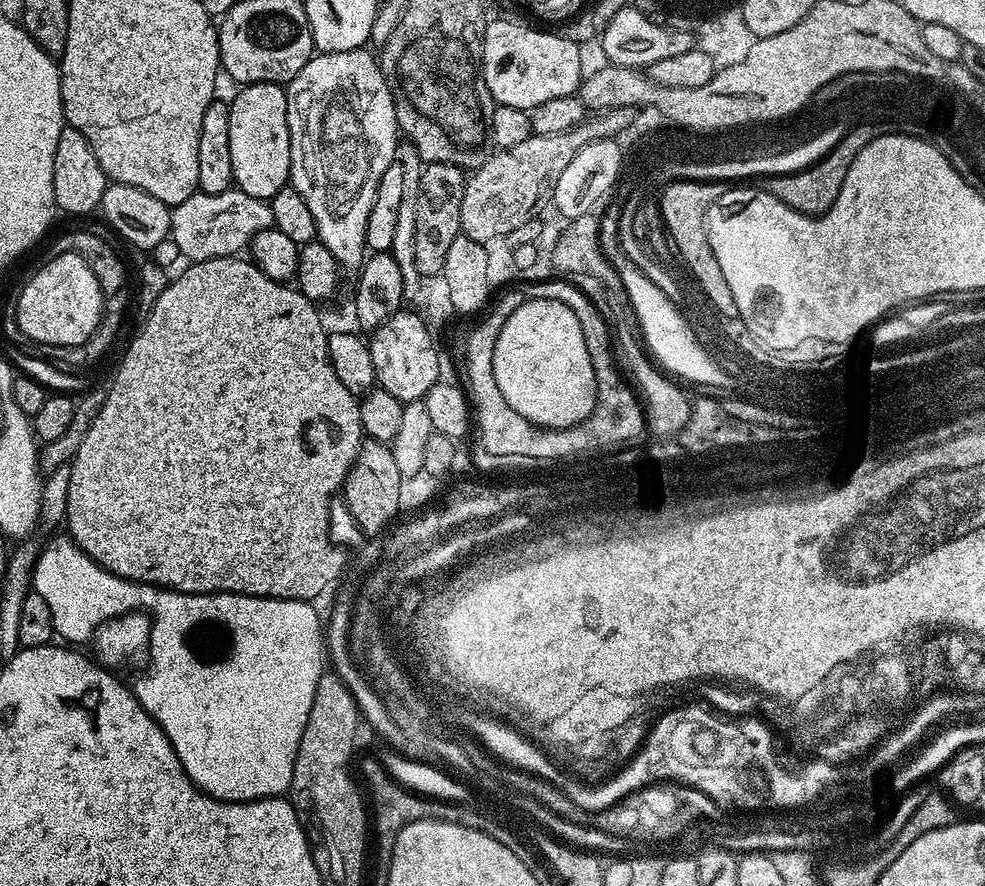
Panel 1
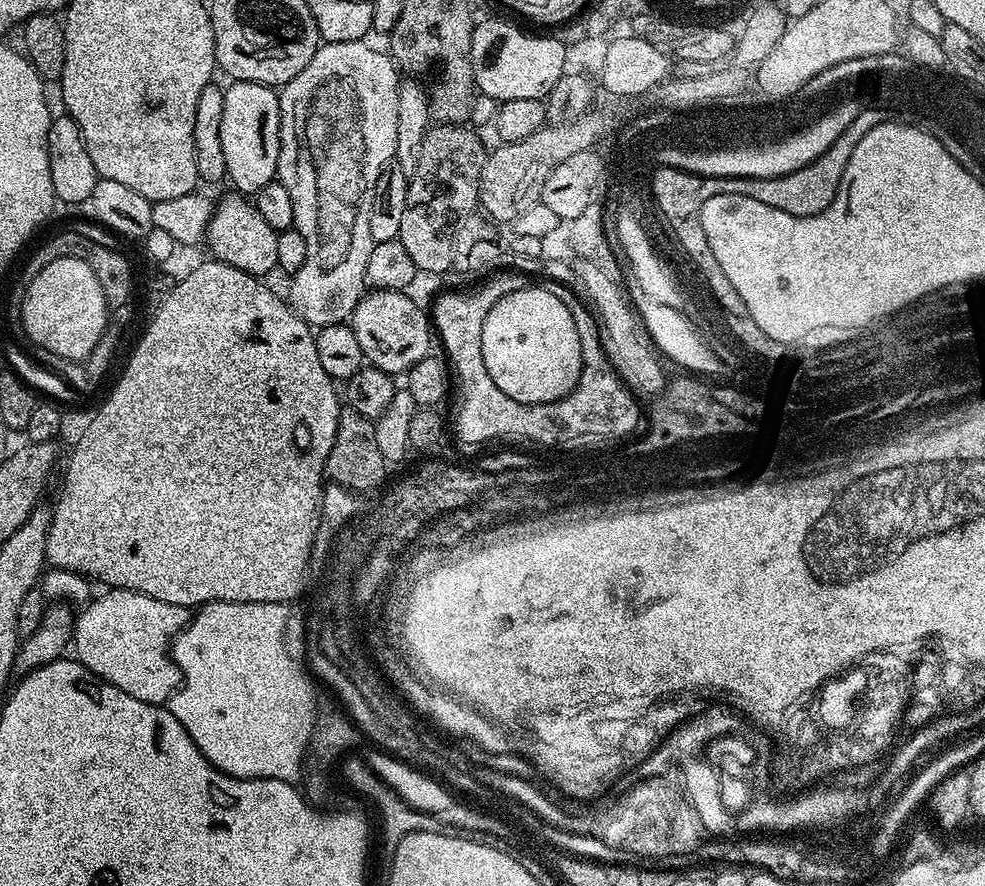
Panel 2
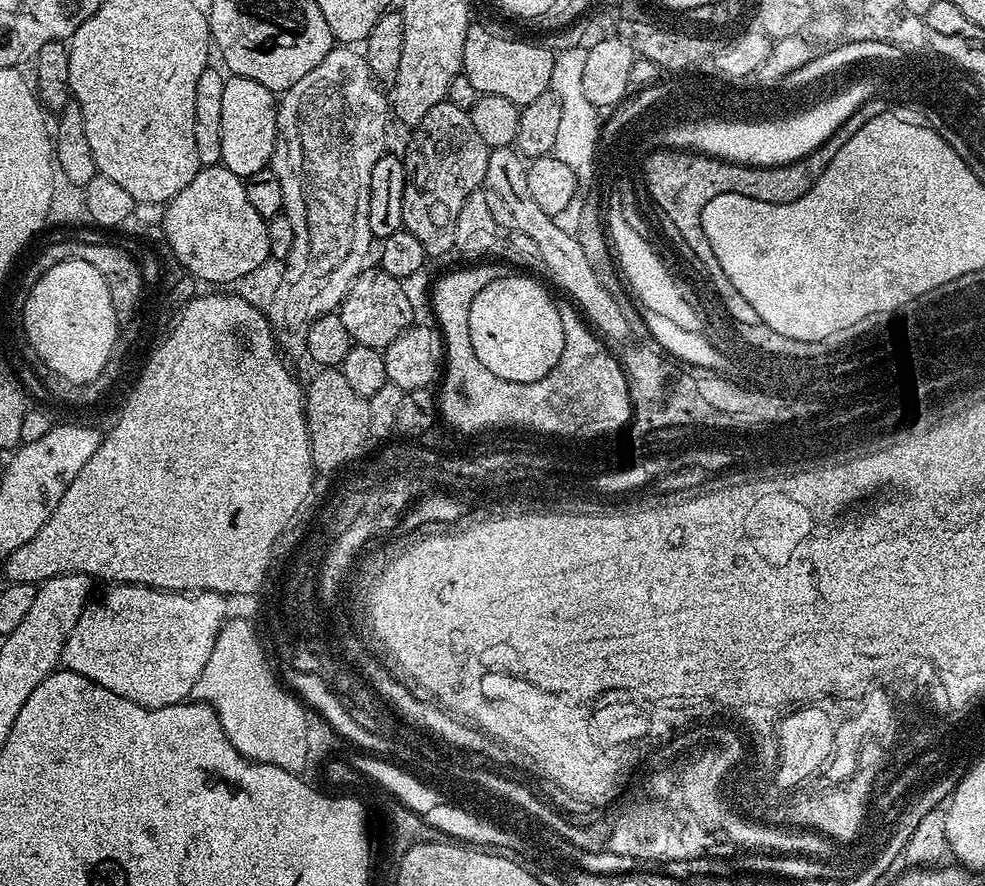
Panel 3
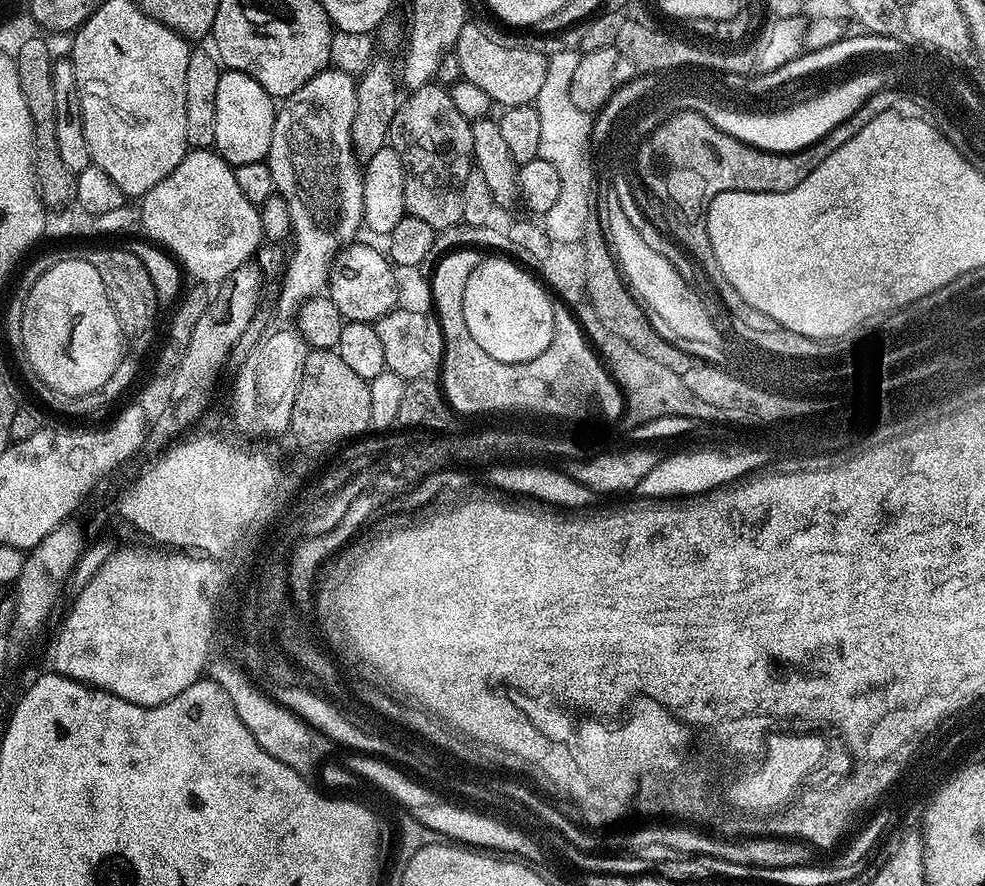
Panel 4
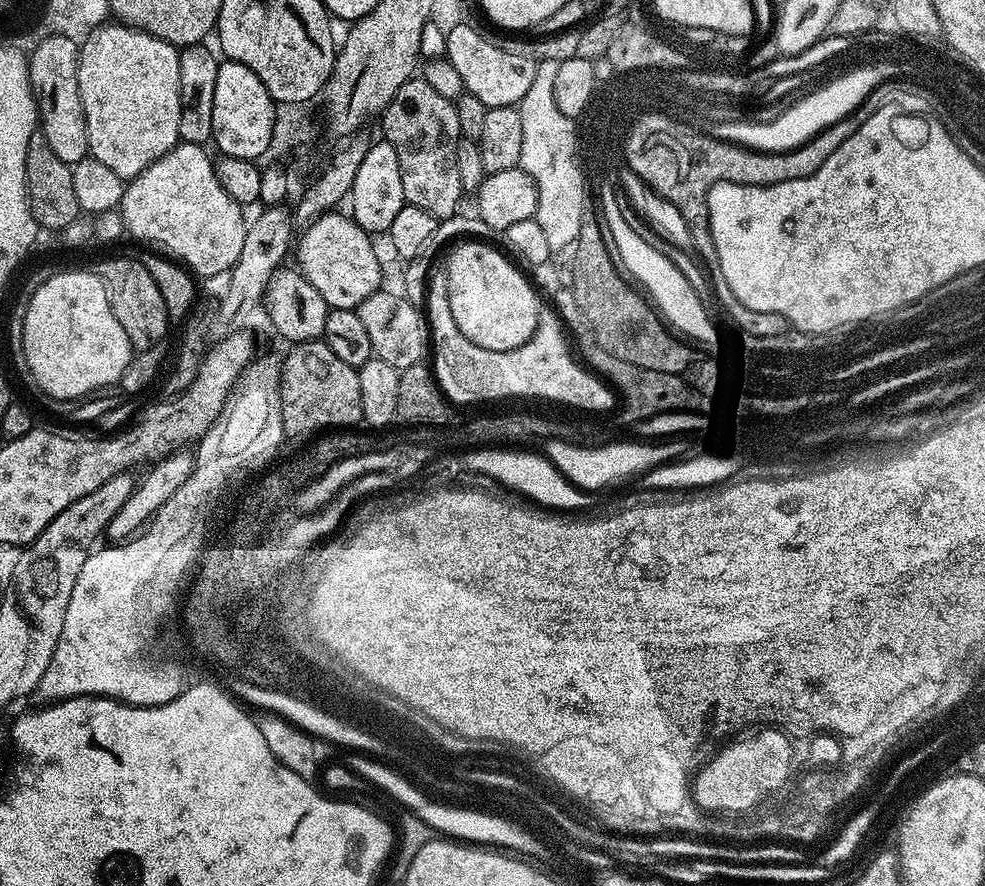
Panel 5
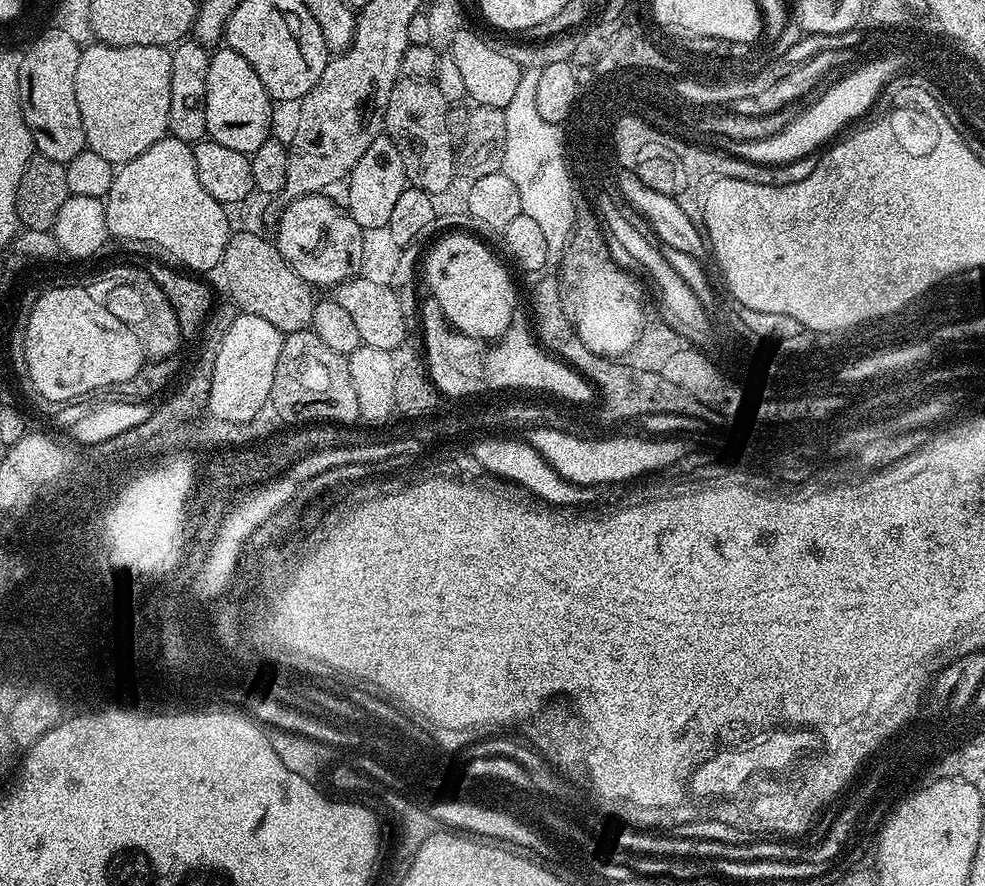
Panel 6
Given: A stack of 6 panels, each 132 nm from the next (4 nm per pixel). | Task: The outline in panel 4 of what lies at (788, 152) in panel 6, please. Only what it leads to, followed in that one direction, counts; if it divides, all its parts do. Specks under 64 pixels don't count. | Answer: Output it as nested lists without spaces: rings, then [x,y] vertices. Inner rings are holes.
[[[858,79],[837,92],[828,88],[822,91],[821,96],[816,96],[813,100],[804,100],[801,104],[786,109],[785,112],[764,110],[761,111],[762,114],[757,115],[753,110],[746,110],[742,116],[738,116],[737,113],[727,113],[718,108],[712,108],[712,112],[707,112],[705,118],[718,130],[738,138],[744,144],[752,144],[767,152],[796,152],[800,148],[810,146],[818,138],[822,138],[822,134],[834,130],[838,122],[850,118],[850,114],[858,110],[858,106],[866,102],[866,98],[871,97],[868,88],[876,90],[876,84],[872,84],[872,80]]]

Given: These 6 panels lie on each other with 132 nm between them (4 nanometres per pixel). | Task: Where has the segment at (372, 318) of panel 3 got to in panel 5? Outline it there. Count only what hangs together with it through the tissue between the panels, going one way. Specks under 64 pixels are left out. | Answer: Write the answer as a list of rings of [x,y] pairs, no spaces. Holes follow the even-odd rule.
[[[336,210],[325,213],[314,222],[314,226],[310,227],[310,230],[302,233],[298,237],[297,244],[300,245],[297,248],[295,245],[294,256],[296,252],[296,260],[300,263],[298,265],[299,271],[308,279],[310,286],[314,286],[314,290],[318,290],[318,294],[322,294],[329,309],[350,308],[356,310],[370,294],[381,291],[380,267],[378,260],[374,258],[372,236],[359,228],[351,215],[339,216],[338,213],[339,211]]]

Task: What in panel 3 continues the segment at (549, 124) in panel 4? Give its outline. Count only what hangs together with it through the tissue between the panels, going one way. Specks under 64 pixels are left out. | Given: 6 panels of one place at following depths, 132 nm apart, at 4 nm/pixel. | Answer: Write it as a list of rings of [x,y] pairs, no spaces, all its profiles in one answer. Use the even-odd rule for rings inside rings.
[[[578,47],[574,50],[562,50],[554,55],[554,74],[550,91],[558,98],[562,106],[562,119],[558,126],[558,142],[554,154],[570,170],[574,170],[577,181],[584,182],[592,175],[596,176],[598,169],[595,164],[584,160],[582,146],[578,144],[594,144],[600,142],[602,117],[597,108],[586,98],[586,86],[582,86],[582,69],[586,67],[586,54],[588,50]]]

